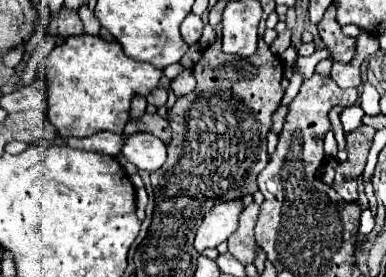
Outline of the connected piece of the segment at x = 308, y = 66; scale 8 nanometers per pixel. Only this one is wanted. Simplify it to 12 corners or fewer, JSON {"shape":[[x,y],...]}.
{"shape":[[327,47],[311,57],[297,59],[297,71],[305,79],[313,75],[315,65],[329,57]]}

